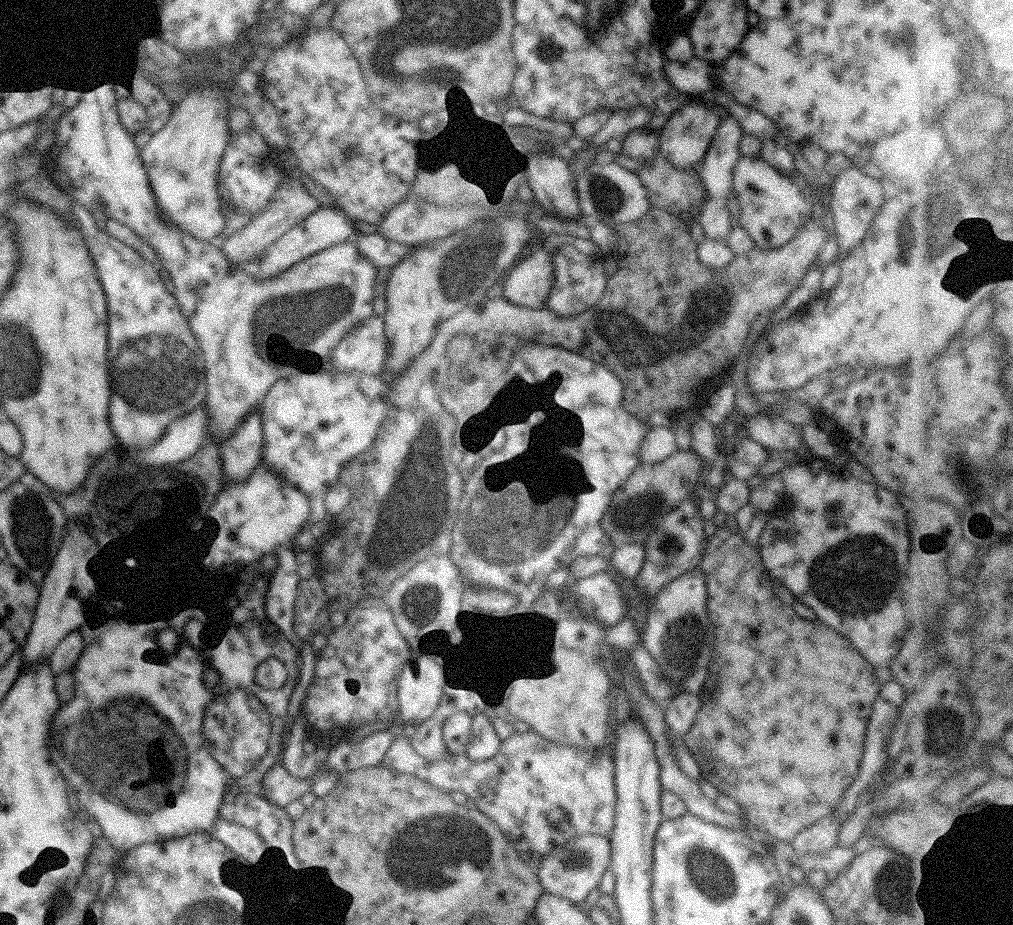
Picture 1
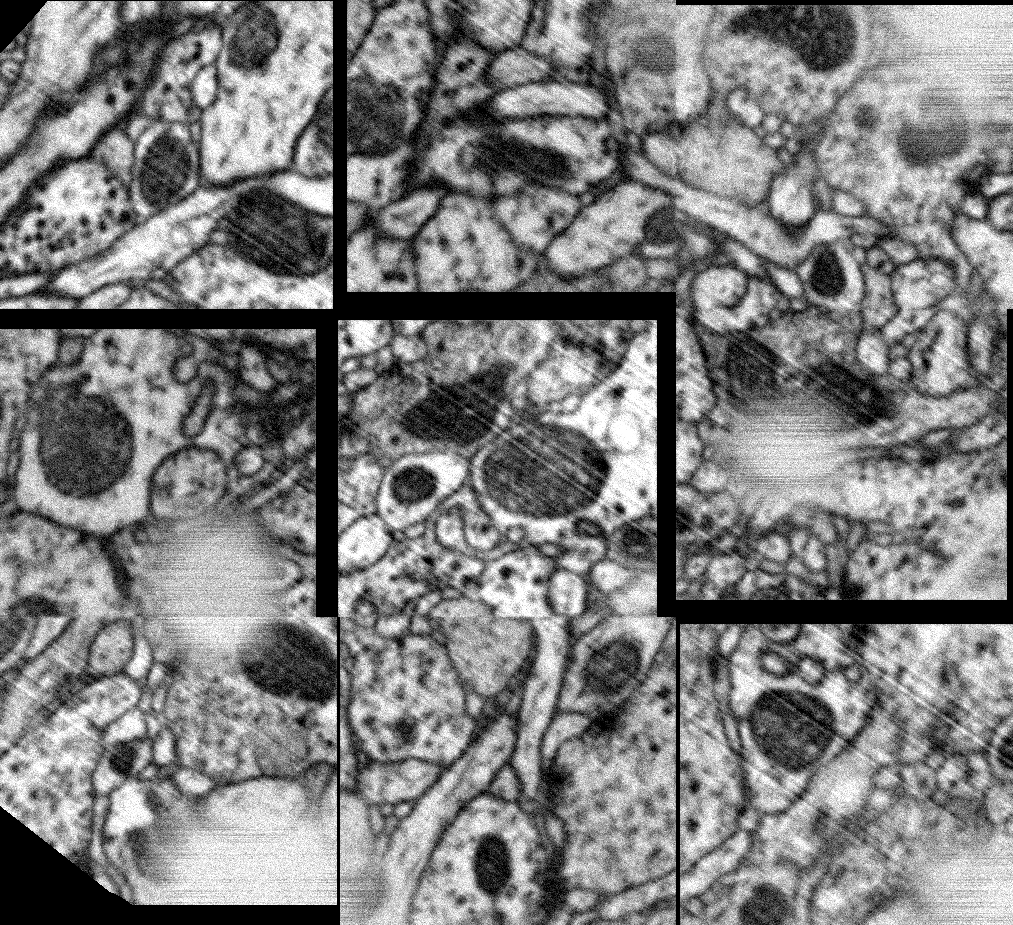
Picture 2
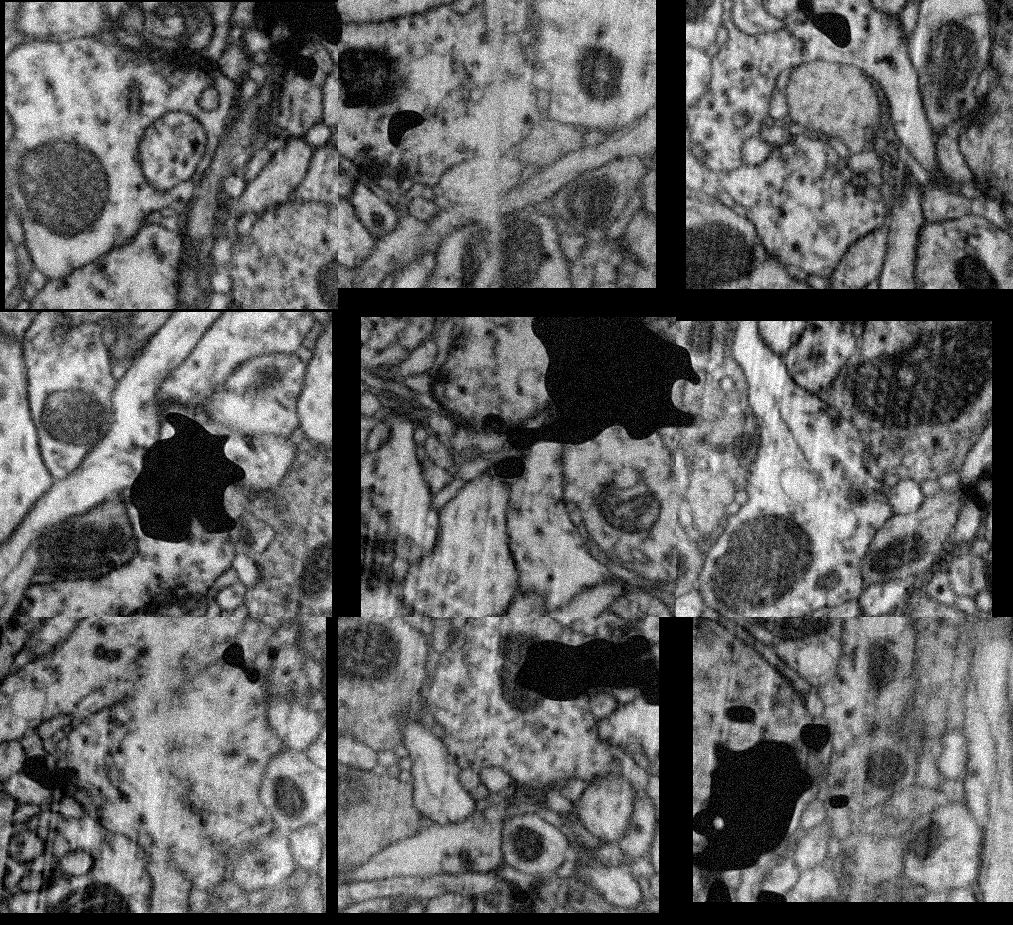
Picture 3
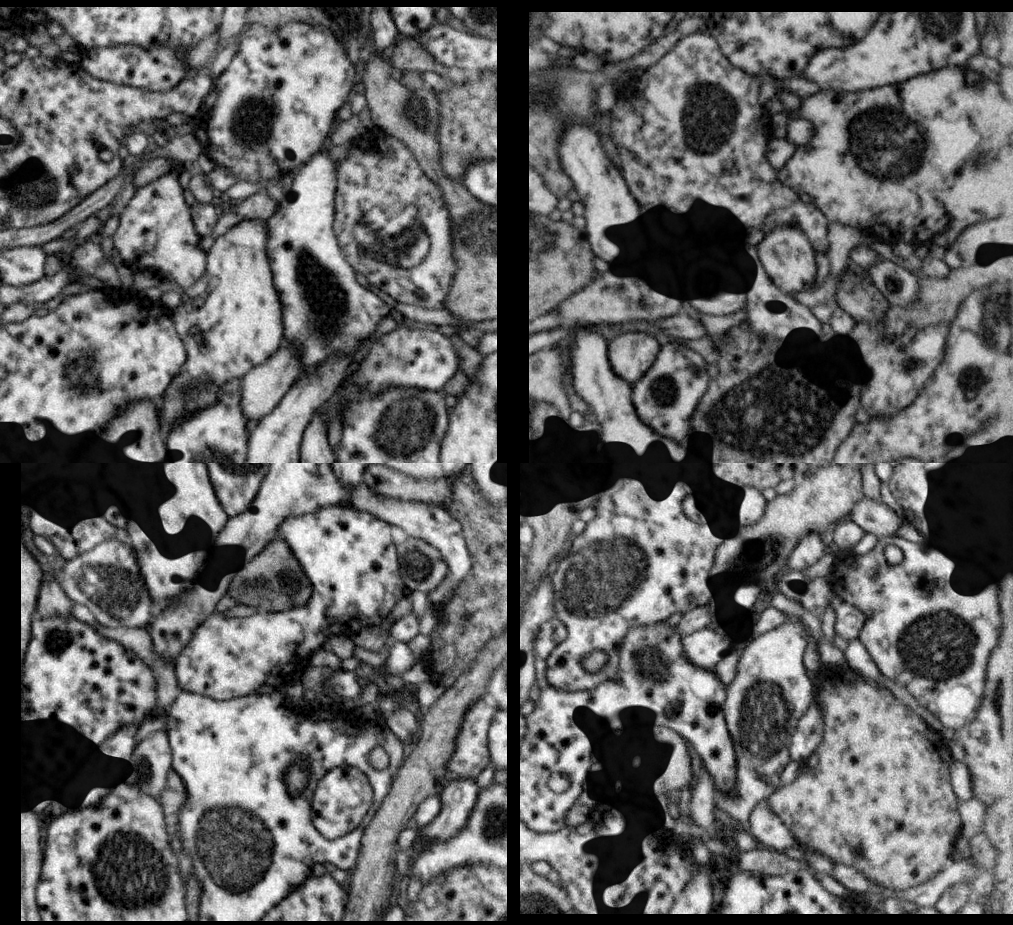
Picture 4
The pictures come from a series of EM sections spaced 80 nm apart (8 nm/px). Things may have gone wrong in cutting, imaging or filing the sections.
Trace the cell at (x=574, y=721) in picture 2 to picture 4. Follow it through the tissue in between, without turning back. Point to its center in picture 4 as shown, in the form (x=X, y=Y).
(x=766, y=827)

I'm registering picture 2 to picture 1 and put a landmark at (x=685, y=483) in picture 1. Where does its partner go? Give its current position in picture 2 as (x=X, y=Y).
(x=705, y=526)

